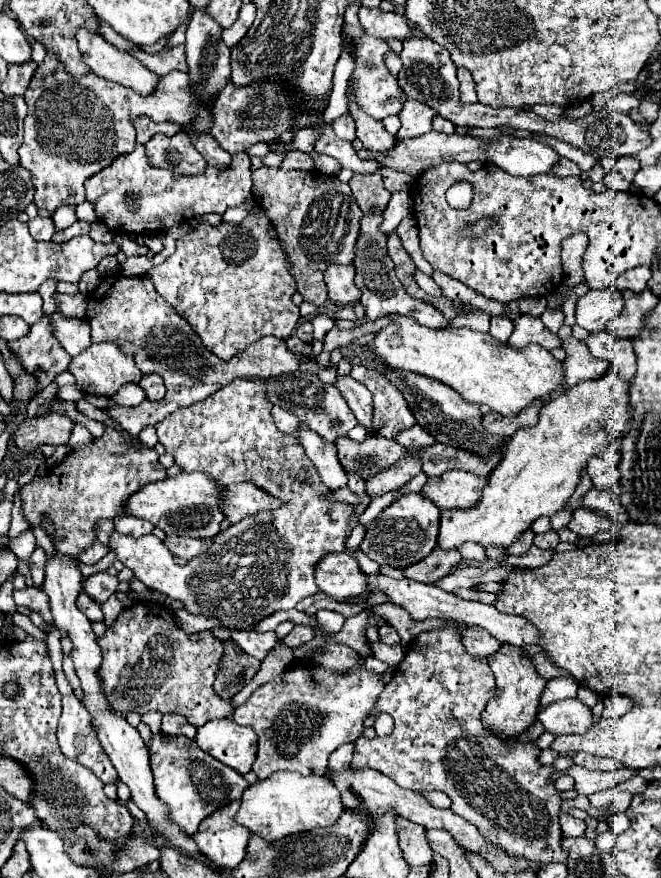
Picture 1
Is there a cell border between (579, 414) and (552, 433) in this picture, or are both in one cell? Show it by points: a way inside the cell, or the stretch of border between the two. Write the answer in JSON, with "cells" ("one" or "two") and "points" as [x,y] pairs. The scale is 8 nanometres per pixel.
{"cells":"one","points":[[566,423]]}

